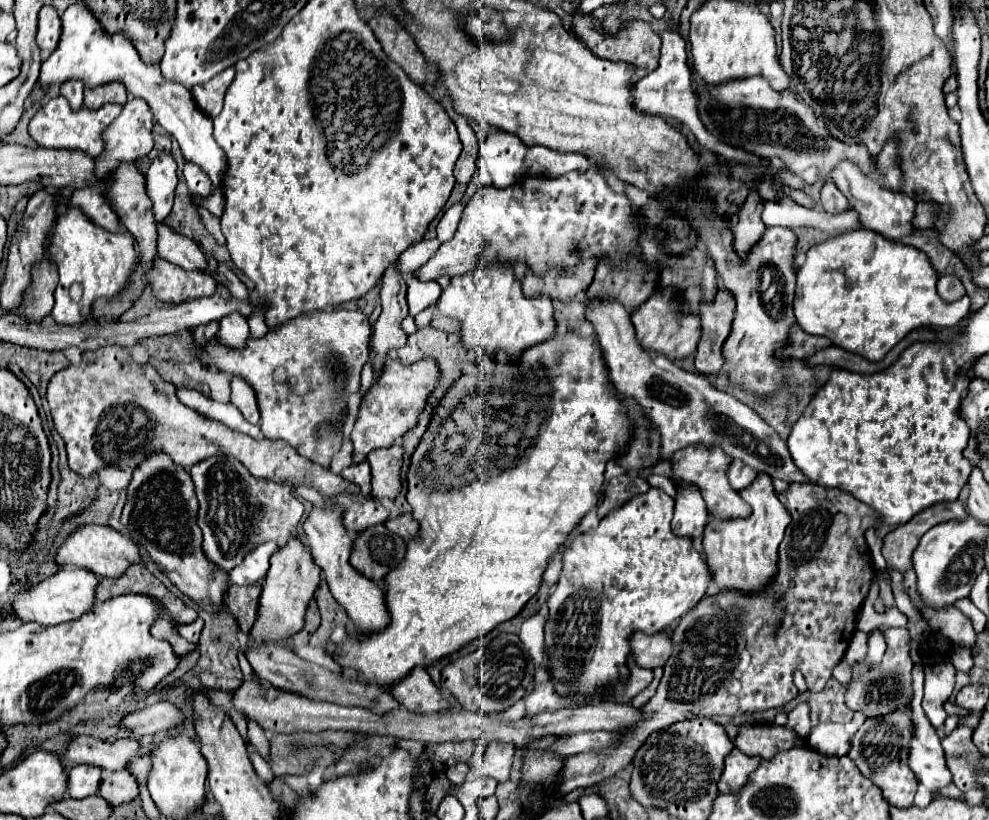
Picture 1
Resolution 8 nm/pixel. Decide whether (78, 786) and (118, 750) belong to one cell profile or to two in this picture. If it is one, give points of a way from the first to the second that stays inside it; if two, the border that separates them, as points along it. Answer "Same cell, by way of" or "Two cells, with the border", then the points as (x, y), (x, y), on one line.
Two cells, with the border (67, 771), (70, 770), (70, 768), (73, 768), (75, 765), (85, 764), (100, 767), (104, 772)

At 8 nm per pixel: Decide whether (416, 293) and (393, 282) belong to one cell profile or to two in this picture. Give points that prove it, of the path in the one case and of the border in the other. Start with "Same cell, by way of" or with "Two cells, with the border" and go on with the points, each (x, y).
Two cells, with the border (406, 278), (406, 298), (409, 306), (409, 315)

